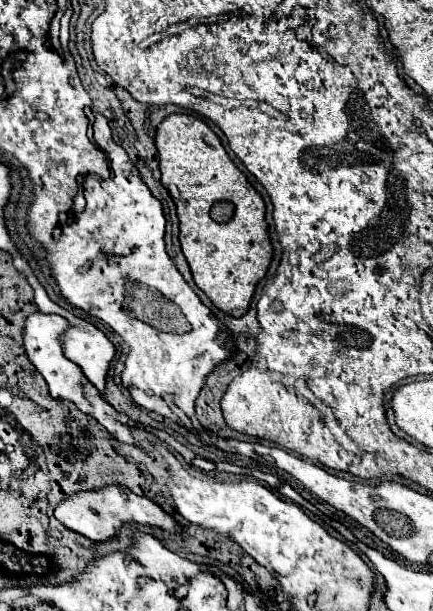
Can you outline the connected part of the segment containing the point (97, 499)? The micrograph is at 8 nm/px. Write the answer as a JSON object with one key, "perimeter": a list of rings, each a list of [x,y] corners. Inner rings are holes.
{"perimeter":[[[109,485],[99,491],[91,493],[77,493],[75,497],[69,497],[61,503],[61,507],[55,509],[55,517],[69,527],[71,531],[77,531],[91,541],[107,541],[113,539],[123,523],[141,523],[141,525],[153,525],[169,533],[181,533],[181,525],[167,515],[157,503],[149,501],[147,497],[139,497],[135,493],[129,493],[129,489],[123,489],[119,485]]]}

